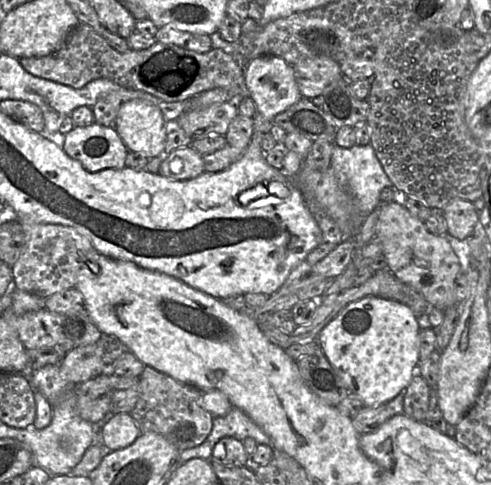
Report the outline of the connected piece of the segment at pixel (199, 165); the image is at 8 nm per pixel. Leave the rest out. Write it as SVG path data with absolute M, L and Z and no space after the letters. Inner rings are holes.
M178 148L162 161L159 174L177 181L193 179L204 172L203 162L203 156L194 148Z

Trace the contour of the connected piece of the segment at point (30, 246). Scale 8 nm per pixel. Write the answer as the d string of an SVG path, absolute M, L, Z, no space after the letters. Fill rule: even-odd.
M21 223L26 243L12 266L15 288L46 299L51 295L74 288L77 273L89 252L97 251L87 237L74 228L59 224Z

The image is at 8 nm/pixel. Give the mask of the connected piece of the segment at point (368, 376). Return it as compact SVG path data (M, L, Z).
M366 296L345 306L319 333L318 345L345 383L349 393L357 394L364 406L386 404L411 382L412 369L419 362L420 327L413 311L394 300Z

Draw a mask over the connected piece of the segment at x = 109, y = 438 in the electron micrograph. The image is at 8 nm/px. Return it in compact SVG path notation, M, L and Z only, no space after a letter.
M117 413L107 420L100 429L100 443L108 451L125 448L141 434L135 420L129 413Z

